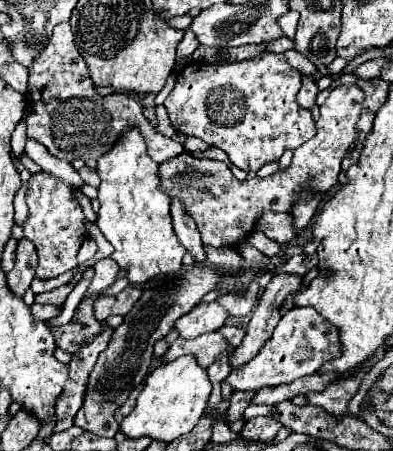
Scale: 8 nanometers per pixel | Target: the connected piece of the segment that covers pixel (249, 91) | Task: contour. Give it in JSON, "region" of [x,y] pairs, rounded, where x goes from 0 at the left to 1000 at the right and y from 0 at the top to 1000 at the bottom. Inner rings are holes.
{"region":[[[662,120],[651,129],[595,137],[595,142],[519,142],[519,137],[478,137],[468,155],[458,155],[453,177],[417,235],[427,244],[438,279],[473,297],[519,310],[524,319],[560,328],[580,341],[585,359],[611,377],[656,381],[672,364],[712,355],[723,333],[753,333],[789,306],[799,306],[804,284],[789,257],[789,244],[768,239],[753,226],[753,208],[763,200],[768,164],[743,151],[723,120]]]}

